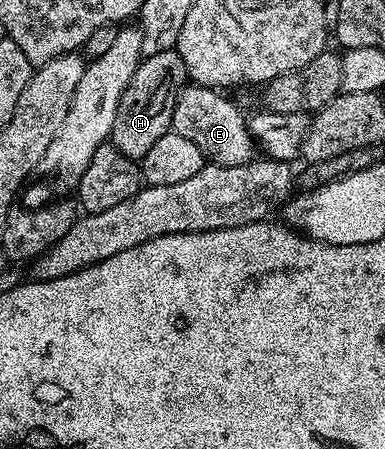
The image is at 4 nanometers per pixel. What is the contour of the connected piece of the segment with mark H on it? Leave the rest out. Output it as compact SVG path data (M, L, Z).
M177 48L160 51L151 57L143 56L120 99L120 107L116 107L116 123L112 123L109 144L133 161L141 162L150 148L165 133L171 132L173 109L187 81L184 59L180 59Z

